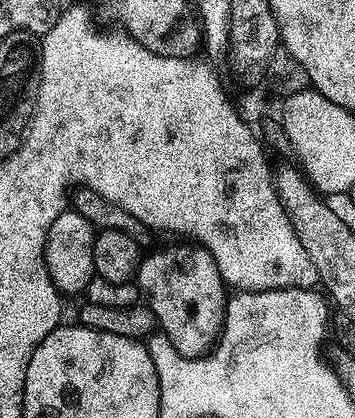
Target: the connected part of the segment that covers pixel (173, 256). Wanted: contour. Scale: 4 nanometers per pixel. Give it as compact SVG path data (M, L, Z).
M188 240L181 242L181 246L164 246L153 254L145 253L134 281L170 344L179 354L199 357L216 344L223 329L226 287L214 256L204 246Z

